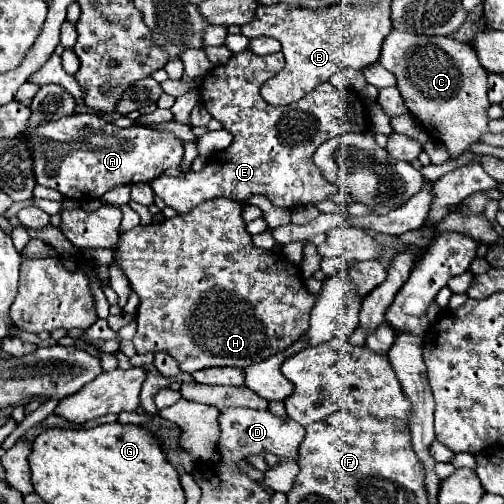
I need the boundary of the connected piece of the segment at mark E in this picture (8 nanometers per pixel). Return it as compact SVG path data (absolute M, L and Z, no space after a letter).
M242 51L242 53L232 55L228 63L216 65L212 71L208 71L204 75L202 89L200 89L202 105L208 109L208 113L214 119L218 119L224 125L224 129L228 133L234 135L234 141L228 149L210 157L210 161L206 163L206 167L200 173L180 173L178 177L160 175L158 179L154 179L150 183L150 187L154 189L154 193L158 197L164 199L164 203L168 207L172 207L176 213L182 215L182 213L188 213L198 203L216 199L216 197L228 197L228 199L246 203L252 195L266 195L274 205L294 209L298 205L312 205L316 201L324 201L332 193L336 193L338 185L330 185L328 181L324 181L324 177L320 175L320 171L316 171L316 165L312 163L312 155L318 149L318 145L322 145L324 141L328 141L336 135L350 133L350 131L364 131L366 129L366 109L364 109L366 103L362 105L362 101L358 101L356 97L352 101L346 99L344 91L334 87L328 81L328 83L320 83L312 93L308 93L306 97L302 97L296 103L272 107L262 99L260 87L270 77L274 77L282 67L284 67L282 53L258 57L250 51Z

